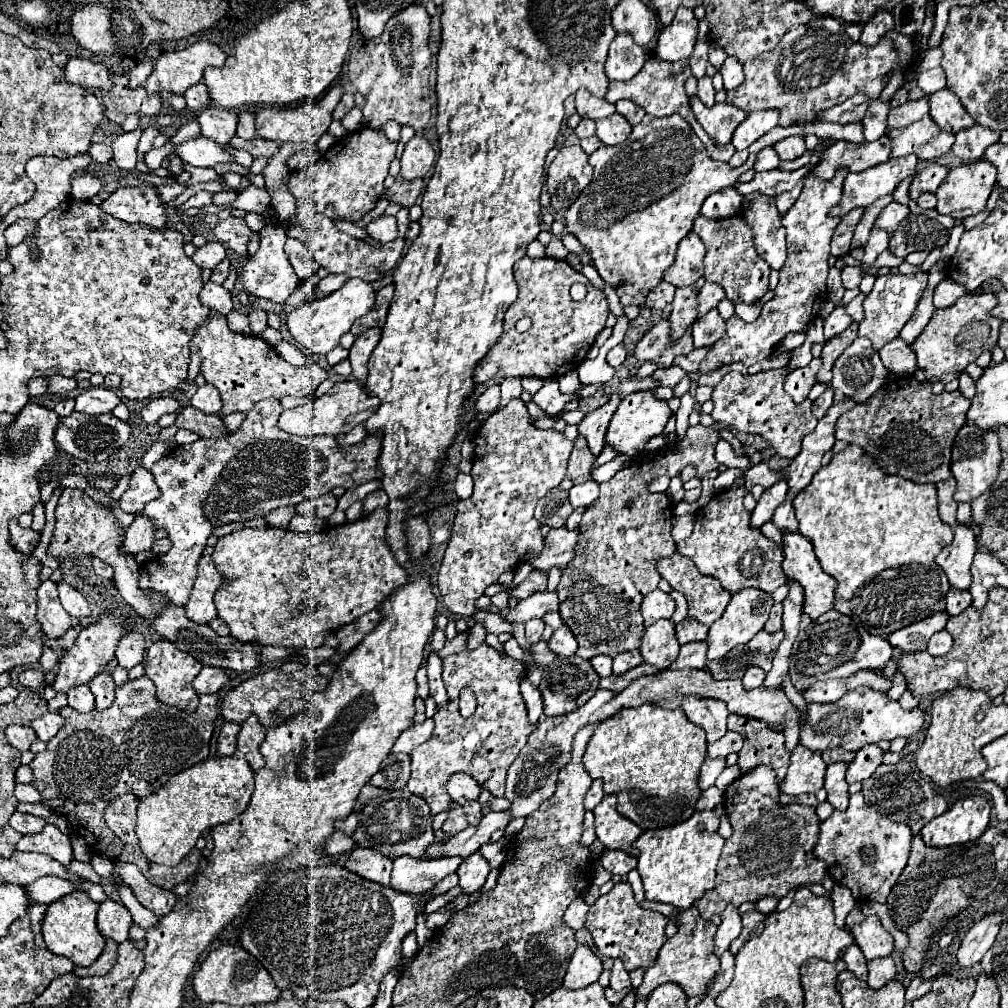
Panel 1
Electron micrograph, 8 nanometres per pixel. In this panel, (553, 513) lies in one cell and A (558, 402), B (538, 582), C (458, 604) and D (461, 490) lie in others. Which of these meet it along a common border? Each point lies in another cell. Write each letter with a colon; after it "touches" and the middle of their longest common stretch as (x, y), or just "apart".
A: apart
B: apart
C: touches (537, 503)
D: apart

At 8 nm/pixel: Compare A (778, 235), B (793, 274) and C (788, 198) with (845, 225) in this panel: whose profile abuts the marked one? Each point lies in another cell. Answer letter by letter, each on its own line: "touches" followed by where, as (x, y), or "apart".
A: apart
B: touches (832, 235)
C: apart

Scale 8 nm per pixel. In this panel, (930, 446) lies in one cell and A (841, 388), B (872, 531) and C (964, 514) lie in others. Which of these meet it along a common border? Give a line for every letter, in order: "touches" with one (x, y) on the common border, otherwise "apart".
A: touches (873, 393)
B: touches (904, 478)
C: touches (956, 512)

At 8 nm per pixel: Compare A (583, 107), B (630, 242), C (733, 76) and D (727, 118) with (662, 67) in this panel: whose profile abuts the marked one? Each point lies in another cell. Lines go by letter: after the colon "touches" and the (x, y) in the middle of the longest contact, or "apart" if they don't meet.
A: touches (609, 101)
B: touches (694, 133)
C: apart
D: touches (703, 127)

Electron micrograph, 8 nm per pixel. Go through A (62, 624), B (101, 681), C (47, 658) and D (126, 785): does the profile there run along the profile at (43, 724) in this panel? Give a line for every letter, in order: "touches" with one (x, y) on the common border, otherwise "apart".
A: apart
B: apart
C: apart
D: touches (60, 728)

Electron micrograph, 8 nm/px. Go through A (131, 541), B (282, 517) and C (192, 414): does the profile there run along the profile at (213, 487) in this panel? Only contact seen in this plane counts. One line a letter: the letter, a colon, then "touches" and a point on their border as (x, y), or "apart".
A: touches (150, 519)
B: touches (277, 508)
C: touches (216, 438)

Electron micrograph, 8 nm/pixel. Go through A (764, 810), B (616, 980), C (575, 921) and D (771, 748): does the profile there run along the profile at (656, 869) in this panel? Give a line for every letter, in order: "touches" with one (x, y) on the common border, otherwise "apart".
A: touches (715, 875)
B: apart
C: apart
D: apart

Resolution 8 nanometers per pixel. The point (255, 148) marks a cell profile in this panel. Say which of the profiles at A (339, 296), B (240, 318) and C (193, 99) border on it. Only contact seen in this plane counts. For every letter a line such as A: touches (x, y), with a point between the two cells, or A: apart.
A: apart
B: apart
C: apart

